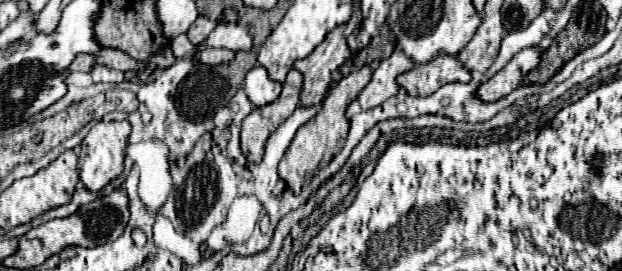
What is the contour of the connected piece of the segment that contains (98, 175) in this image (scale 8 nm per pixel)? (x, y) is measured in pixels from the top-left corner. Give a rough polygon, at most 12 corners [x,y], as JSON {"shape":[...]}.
{"shape":[[102,120],[80,150],[90,192],[120,176],[130,122]]}

